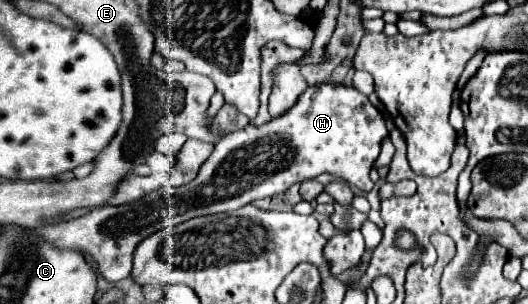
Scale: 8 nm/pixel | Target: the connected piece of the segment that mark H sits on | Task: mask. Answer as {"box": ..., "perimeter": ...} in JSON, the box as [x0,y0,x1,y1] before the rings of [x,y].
{"box":[37,84,387,282],"perimeter":[[[315,84],[299,96],[299,102],[287,110],[283,118],[273,118],[259,128],[249,124],[243,130],[227,134],[213,148],[193,182],[177,188],[163,186],[131,204],[93,208],[81,218],[47,224],[37,232],[57,248],[79,250],[93,258],[97,270],[109,282],[117,282],[131,274],[137,244],[171,224],[207,214],[233,212],[257,198],[281,194],[291,184],[311,180],[325,172],[361,192],[369,192],[374,187],[369,170],[387,134],[385,118],[365,94],[351,86]]]}

